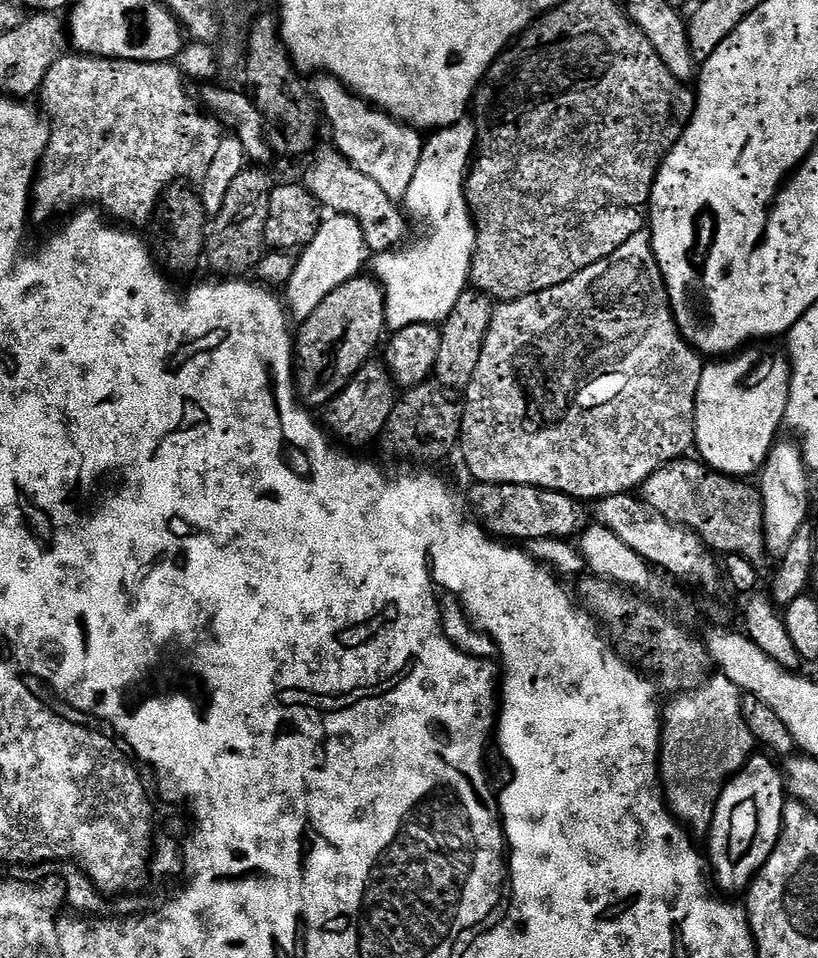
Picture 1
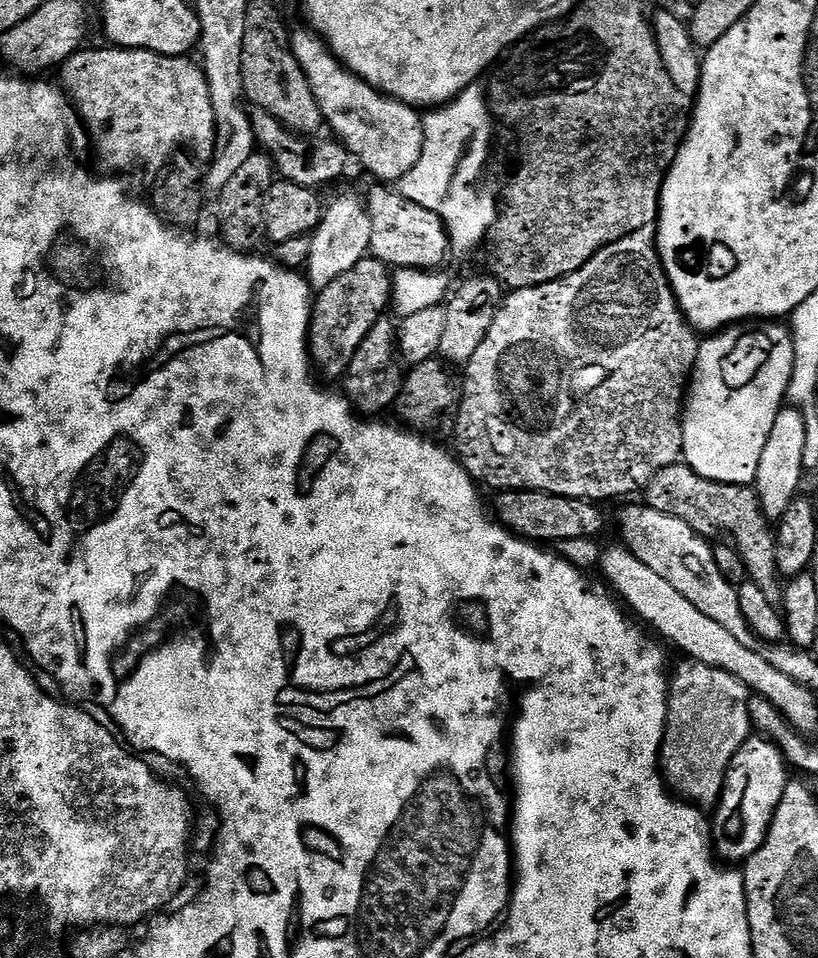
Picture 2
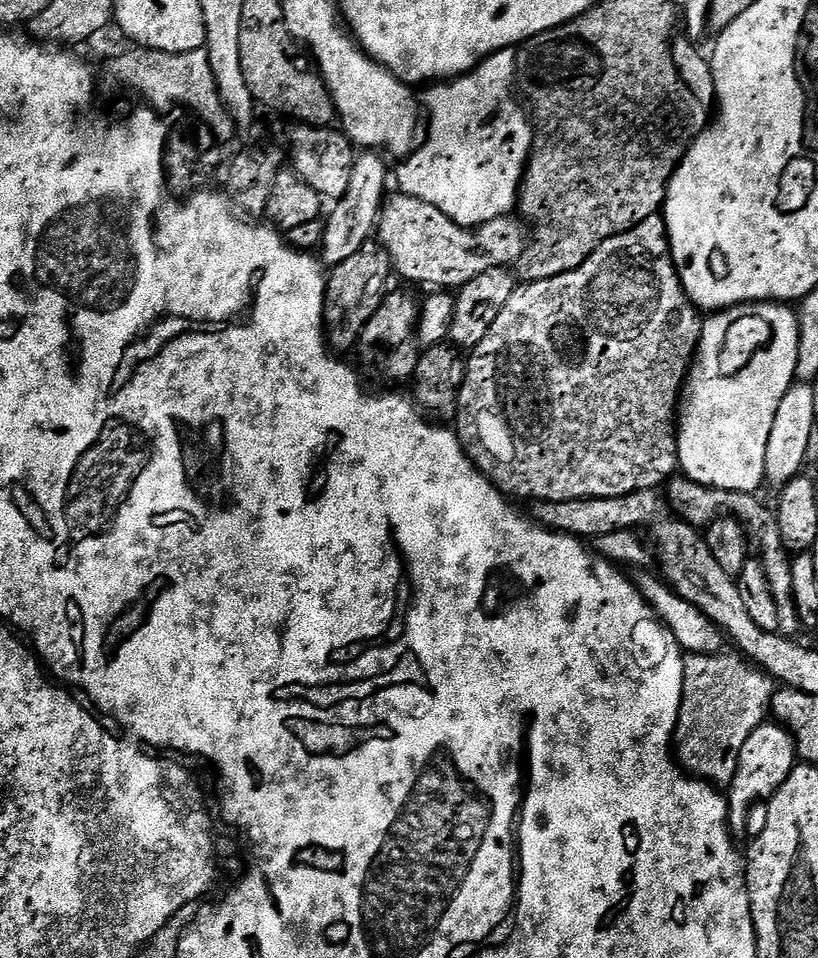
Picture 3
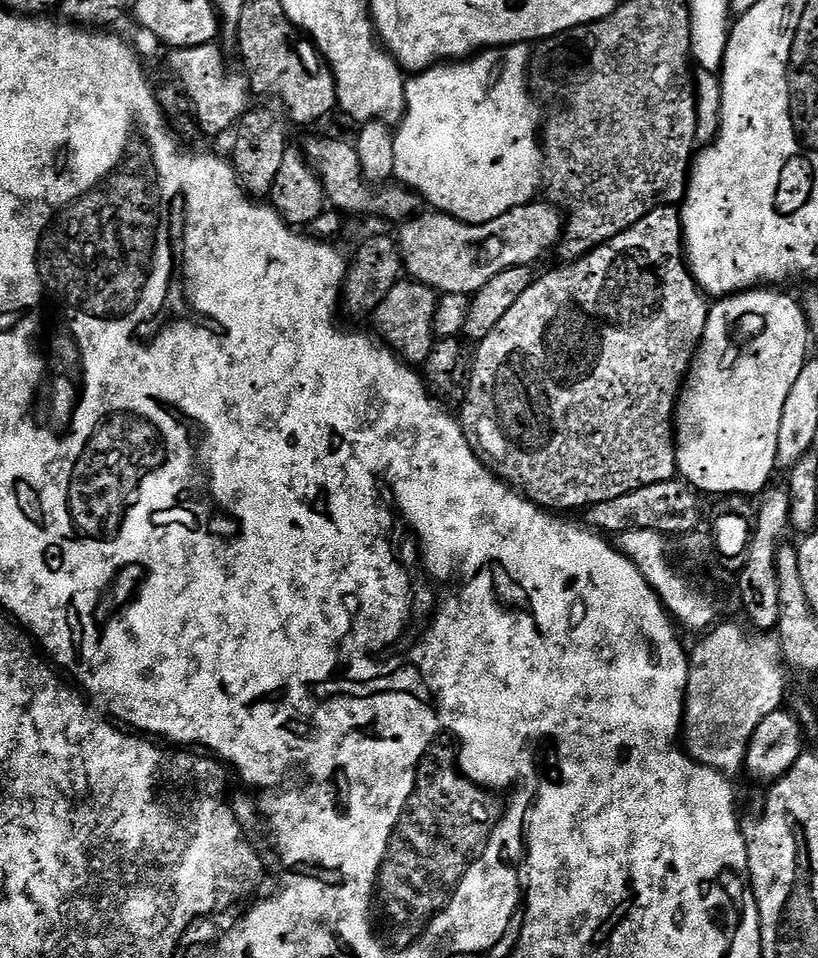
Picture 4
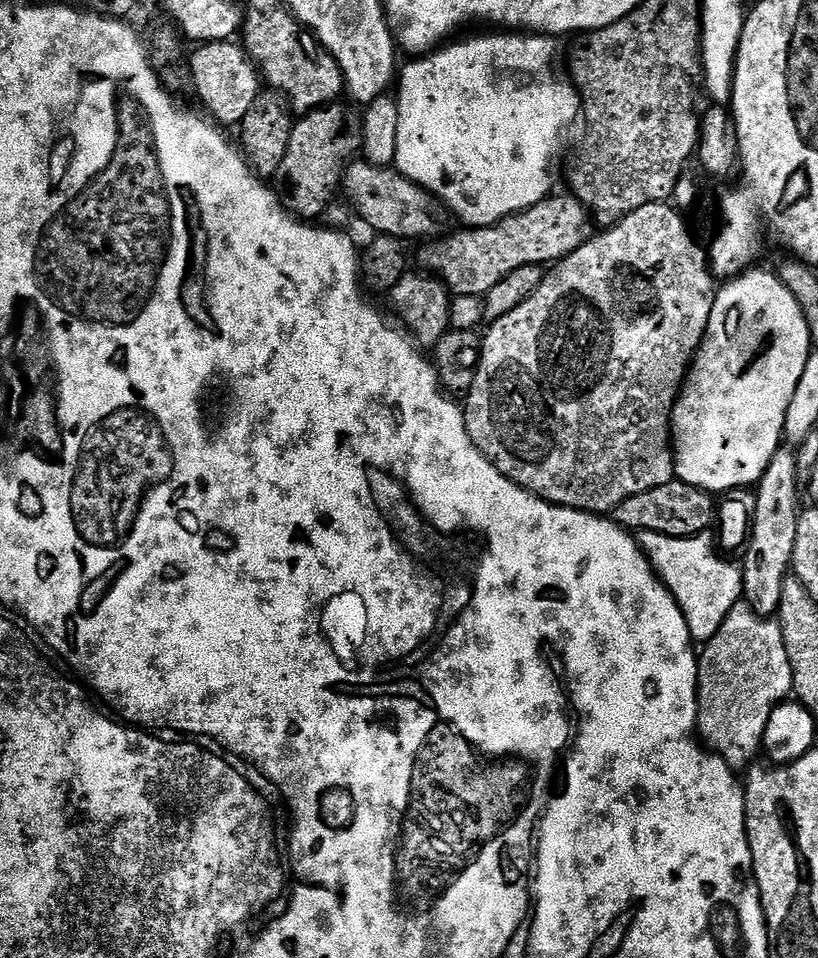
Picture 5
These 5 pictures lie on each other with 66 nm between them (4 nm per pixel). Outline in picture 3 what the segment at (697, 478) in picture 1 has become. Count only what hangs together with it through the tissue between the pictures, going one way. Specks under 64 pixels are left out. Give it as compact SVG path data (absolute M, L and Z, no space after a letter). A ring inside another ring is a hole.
M676 474L667 481L666 484L666 499L671 506L671 509L679 516L679 519L685 520L688 524L693 524L694 527L701 530L707 529L708 525L712 524L719 516L734 516L741 520L746 525L750 540L753 545L760 547L758 559L764 563L766 576L770 578L770 590L774 594L774 602L778 605L778 629L783 635L792 638L797 635L796 631L801 631L802 625L800 622L800 614L796 609L794 600L794 574L792 573L793 557L786 551L782 542L782 530L778 530L778 522L776 521L775 511L771 507L768 508L760 501L759 495L751 492L727 492L721 488L711 488L710 486L702 486L698 482L688 479L683 474Z

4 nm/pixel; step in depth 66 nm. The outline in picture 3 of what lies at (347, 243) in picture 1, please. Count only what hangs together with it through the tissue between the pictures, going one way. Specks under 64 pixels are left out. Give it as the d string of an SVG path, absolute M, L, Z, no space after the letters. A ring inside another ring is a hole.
M364 150L357 155L346 194L342 199L335 201L333 208L336 209L326 216L322 245L322 253L324 252L322 260L325 265L335 266L346 262L346 258L350 258L350 254L362 250L362 246L373 239L378 228L380 209L386 199L384 187L387 186L388 180L390 184L390 168L388 172L387 162L389 163L376 150Z

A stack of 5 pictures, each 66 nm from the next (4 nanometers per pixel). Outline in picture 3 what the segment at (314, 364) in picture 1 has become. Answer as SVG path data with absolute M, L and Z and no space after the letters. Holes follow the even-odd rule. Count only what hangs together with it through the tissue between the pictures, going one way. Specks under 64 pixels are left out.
M379 242L364 244L362 250L350 254L346 262L331 269L328 294L324 303L324 327L326 339L333 349L357 347L366 322L370 322L374 310L382 306L393 287L392 280L394 281L392 259L384 245Z

